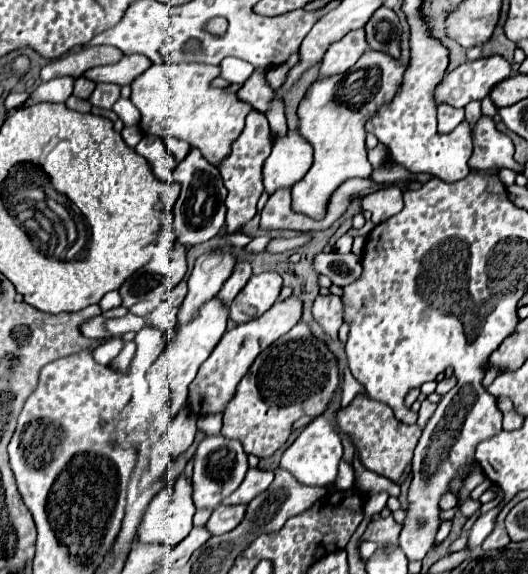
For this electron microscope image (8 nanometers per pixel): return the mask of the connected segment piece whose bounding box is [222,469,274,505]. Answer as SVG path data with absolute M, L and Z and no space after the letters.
M248 469L242 485L228 495L226 499L222 499L222 505L236 505L236 503L250 503L256 495L260 495L262 491L268 489L268 485L274 481L274 473L272 471L260 471L260 469Z

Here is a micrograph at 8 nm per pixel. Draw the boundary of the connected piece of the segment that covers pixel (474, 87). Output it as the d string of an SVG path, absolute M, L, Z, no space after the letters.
M500 55L468 61L452 73L446 73L436 89L436 101L452 107L466 107L470 101L482 101L508 77L512 77L512 65Z

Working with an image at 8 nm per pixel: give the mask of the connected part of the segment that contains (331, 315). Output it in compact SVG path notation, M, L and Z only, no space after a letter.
M336 295L322 297L314 301L314 319L324 327L330 337L338 337L338 327L344 321L344 307Z

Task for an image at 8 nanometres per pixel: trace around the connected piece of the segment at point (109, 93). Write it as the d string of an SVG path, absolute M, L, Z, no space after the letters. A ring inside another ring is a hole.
M98 83L88 101L92 103L92 107L112 109L112 105L116 103L118 97L120 97L120 87L112 85L112 83Z

